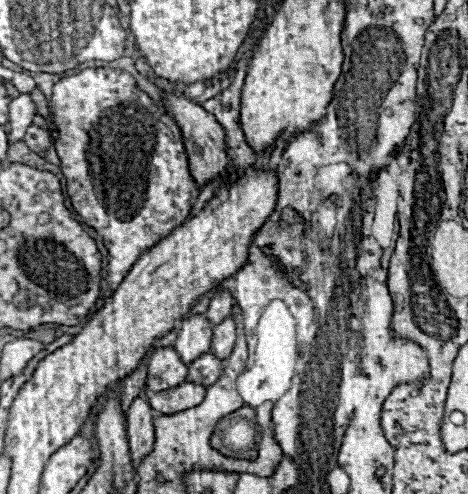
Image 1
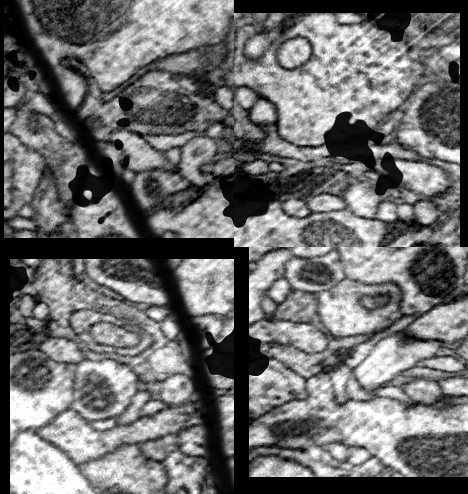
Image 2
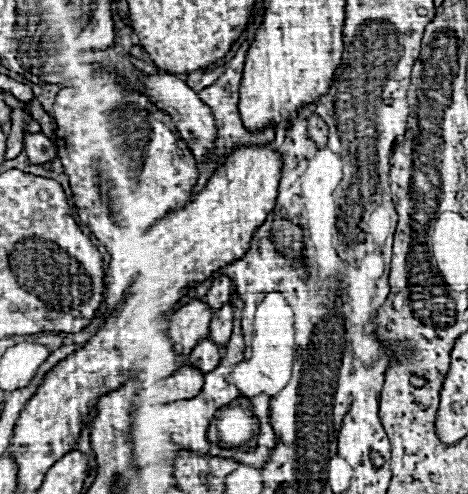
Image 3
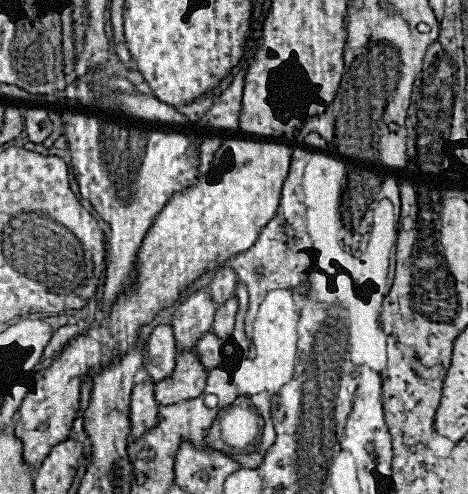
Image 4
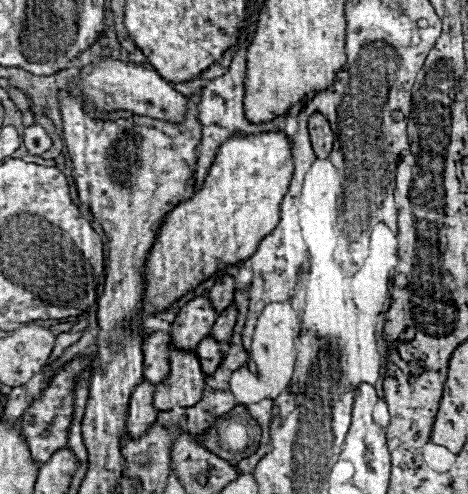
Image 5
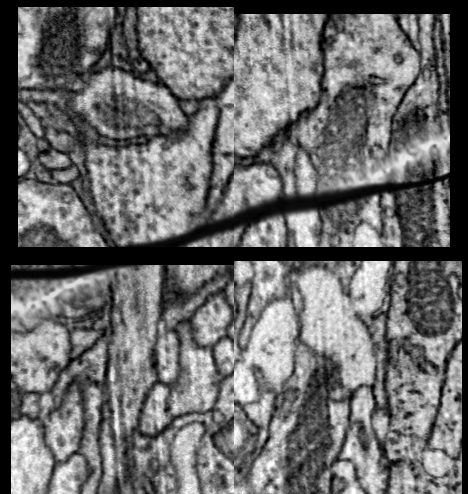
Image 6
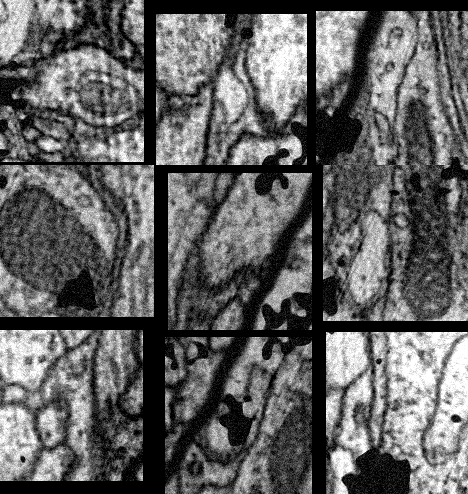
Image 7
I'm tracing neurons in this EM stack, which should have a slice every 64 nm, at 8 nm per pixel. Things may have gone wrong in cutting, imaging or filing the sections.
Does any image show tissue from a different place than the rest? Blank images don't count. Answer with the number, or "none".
2

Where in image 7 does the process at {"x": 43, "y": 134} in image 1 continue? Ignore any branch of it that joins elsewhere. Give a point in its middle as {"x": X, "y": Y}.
{"x": 48, "y": 145}

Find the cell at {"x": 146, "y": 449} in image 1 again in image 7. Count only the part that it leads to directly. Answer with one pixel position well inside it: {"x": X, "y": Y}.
{"x": 136, "y": 401}

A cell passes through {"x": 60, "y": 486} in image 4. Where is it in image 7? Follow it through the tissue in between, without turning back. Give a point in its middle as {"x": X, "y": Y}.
{"x": 53, "y": 465}

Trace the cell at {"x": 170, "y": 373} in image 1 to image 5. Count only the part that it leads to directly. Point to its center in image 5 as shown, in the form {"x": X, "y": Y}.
{"x": 156, "y": 347}

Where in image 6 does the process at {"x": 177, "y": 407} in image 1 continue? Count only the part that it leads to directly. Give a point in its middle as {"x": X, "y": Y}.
{"x": 198, "y": 389}

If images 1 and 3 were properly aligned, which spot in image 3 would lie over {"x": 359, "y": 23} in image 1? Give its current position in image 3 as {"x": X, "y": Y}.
{"x": 357, "y": 14}

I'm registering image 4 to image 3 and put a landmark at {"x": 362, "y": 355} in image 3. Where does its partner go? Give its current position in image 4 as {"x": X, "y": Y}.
{"x": 366, "y": 350}

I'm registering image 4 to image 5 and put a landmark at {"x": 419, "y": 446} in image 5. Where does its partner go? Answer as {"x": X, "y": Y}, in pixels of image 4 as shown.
{"x": 420, "y": 434}

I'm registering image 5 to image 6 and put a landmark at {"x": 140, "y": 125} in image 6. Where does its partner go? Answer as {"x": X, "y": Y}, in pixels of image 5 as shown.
{"x": 127, "y": 105}

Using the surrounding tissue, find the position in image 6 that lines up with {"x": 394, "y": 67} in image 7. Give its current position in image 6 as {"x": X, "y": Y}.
{"x": 392, "y": 99}

